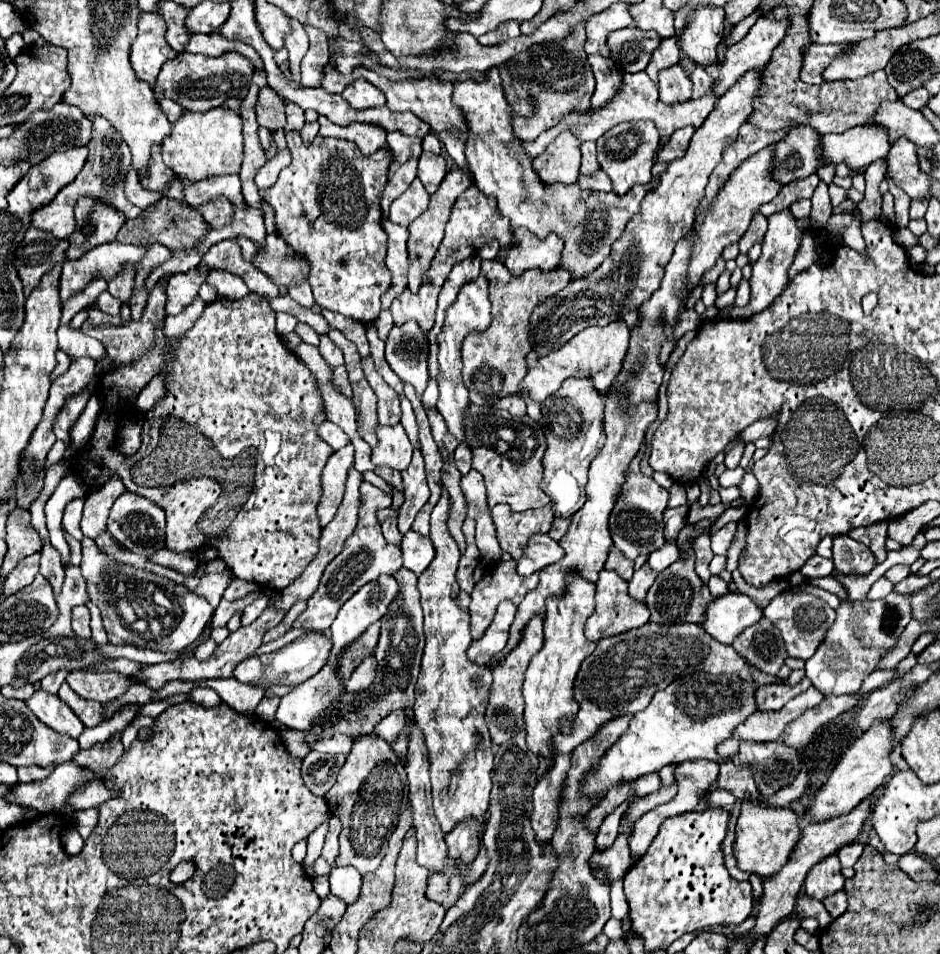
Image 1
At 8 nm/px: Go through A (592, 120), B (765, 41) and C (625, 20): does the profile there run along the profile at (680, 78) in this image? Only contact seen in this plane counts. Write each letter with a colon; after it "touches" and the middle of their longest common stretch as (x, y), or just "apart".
A: touches (664, 102)
B: apart
C: apart

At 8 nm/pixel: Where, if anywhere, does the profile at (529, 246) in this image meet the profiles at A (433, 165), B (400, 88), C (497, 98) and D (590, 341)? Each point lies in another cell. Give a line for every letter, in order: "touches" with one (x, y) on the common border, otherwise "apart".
A: apart
B: apart
C: touches (544, 237)
D: apart

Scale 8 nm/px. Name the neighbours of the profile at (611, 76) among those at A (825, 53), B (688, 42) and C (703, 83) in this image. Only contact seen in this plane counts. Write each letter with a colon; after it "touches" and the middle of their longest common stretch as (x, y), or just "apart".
A: apart
B: apart
C: apart

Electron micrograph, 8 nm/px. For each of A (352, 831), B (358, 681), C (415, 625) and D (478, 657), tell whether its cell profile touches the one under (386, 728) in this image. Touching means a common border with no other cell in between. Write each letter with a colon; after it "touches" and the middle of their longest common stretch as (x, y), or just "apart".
A: touches (383, 739)
B: apart
C: touches (387, 715)
D: apart

